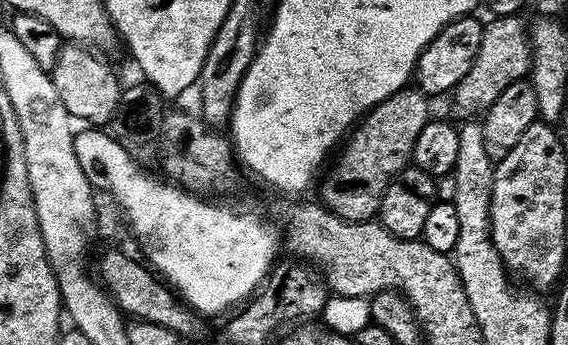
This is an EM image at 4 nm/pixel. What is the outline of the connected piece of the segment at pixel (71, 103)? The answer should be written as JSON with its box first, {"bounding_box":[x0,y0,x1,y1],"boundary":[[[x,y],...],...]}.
{"bounding_box":[51,44,123,128],"boundary":[[[65,44],[51,72],[55,92],[59,92],[59,100],[63,100],[63,108],[67,108],[70,118],[93,128],[112,123],[123,91],[123,84],[100,57],[104,58],[100,53],[80,44]]]}

